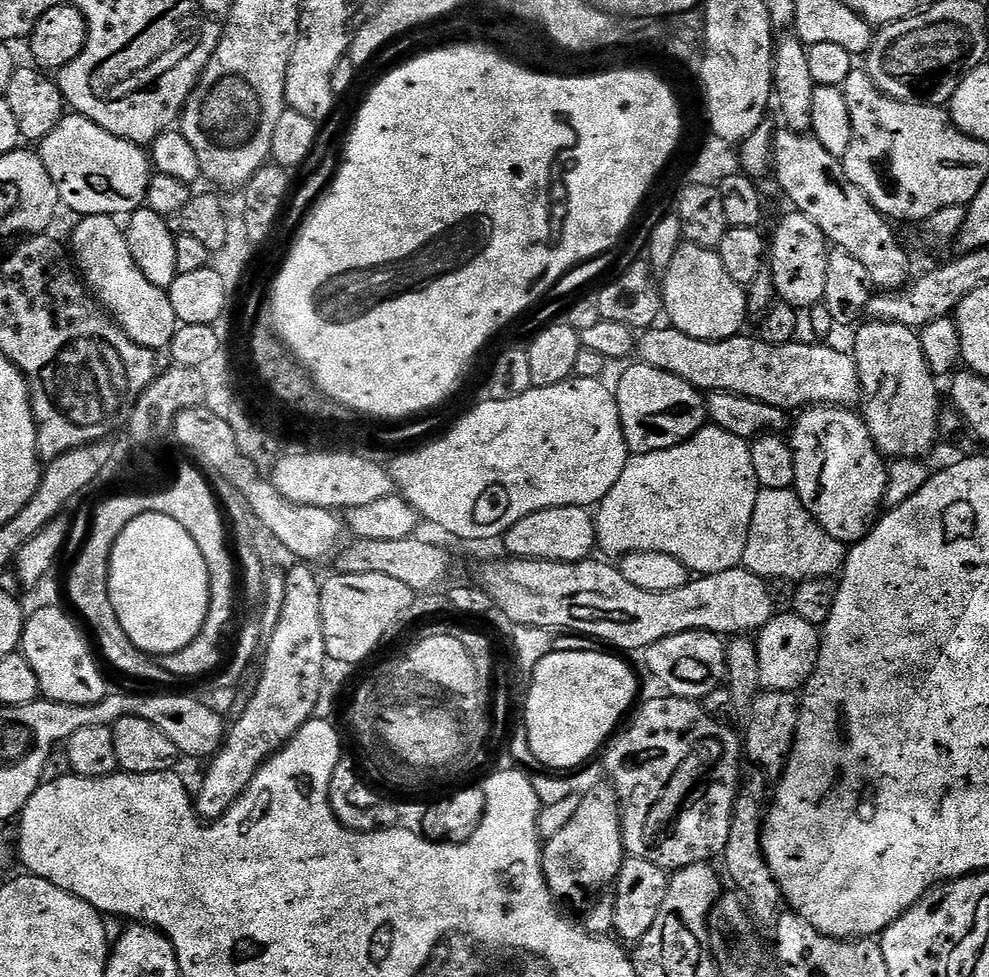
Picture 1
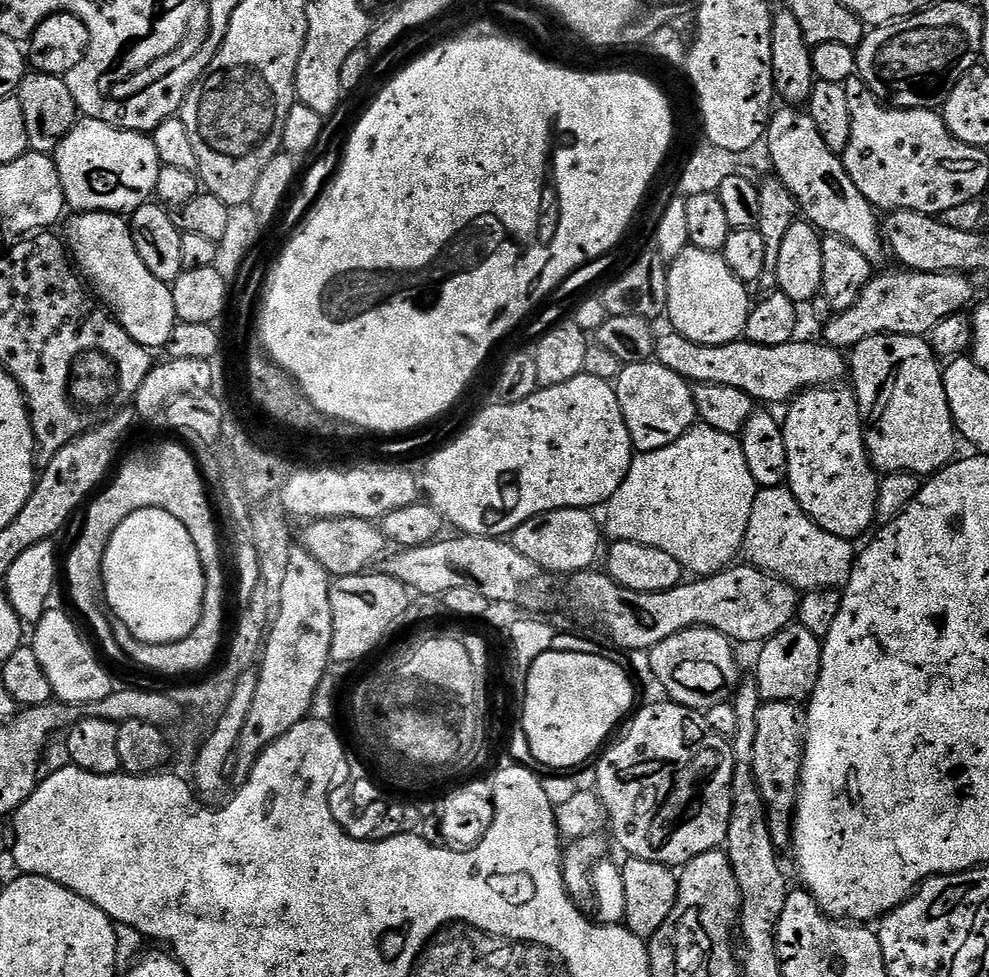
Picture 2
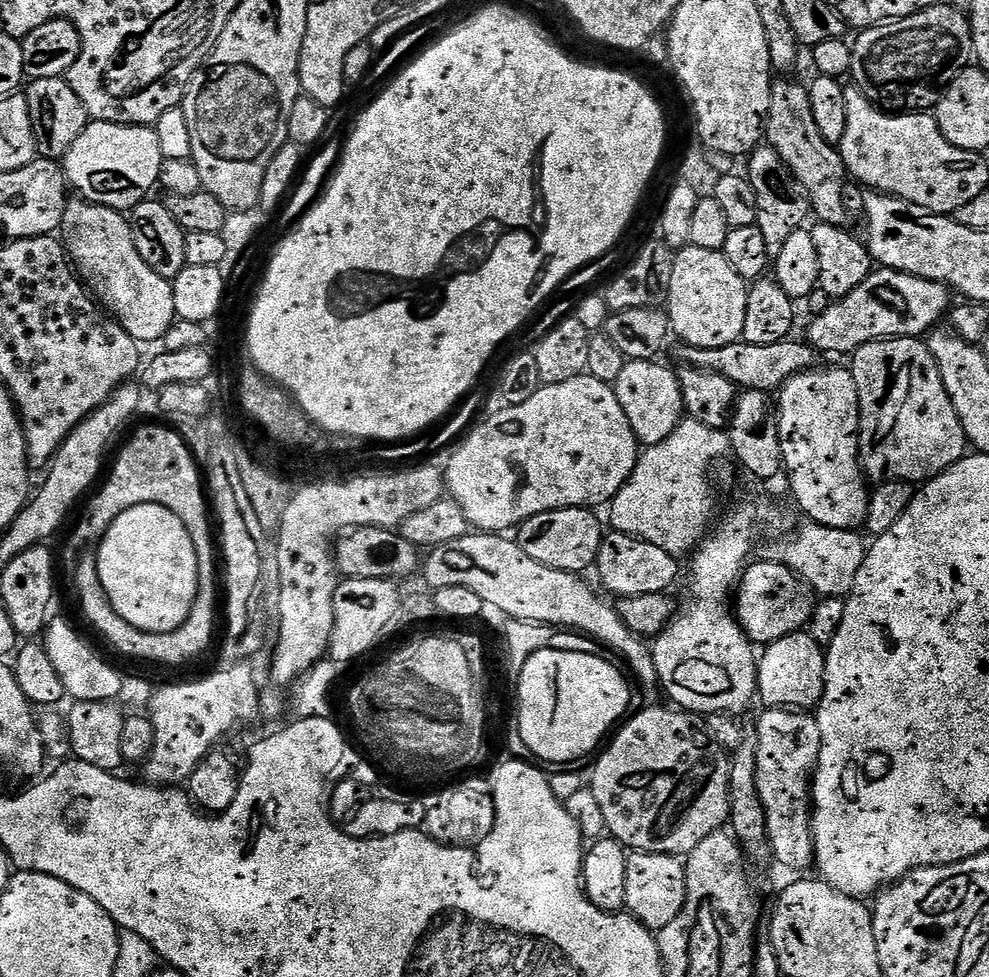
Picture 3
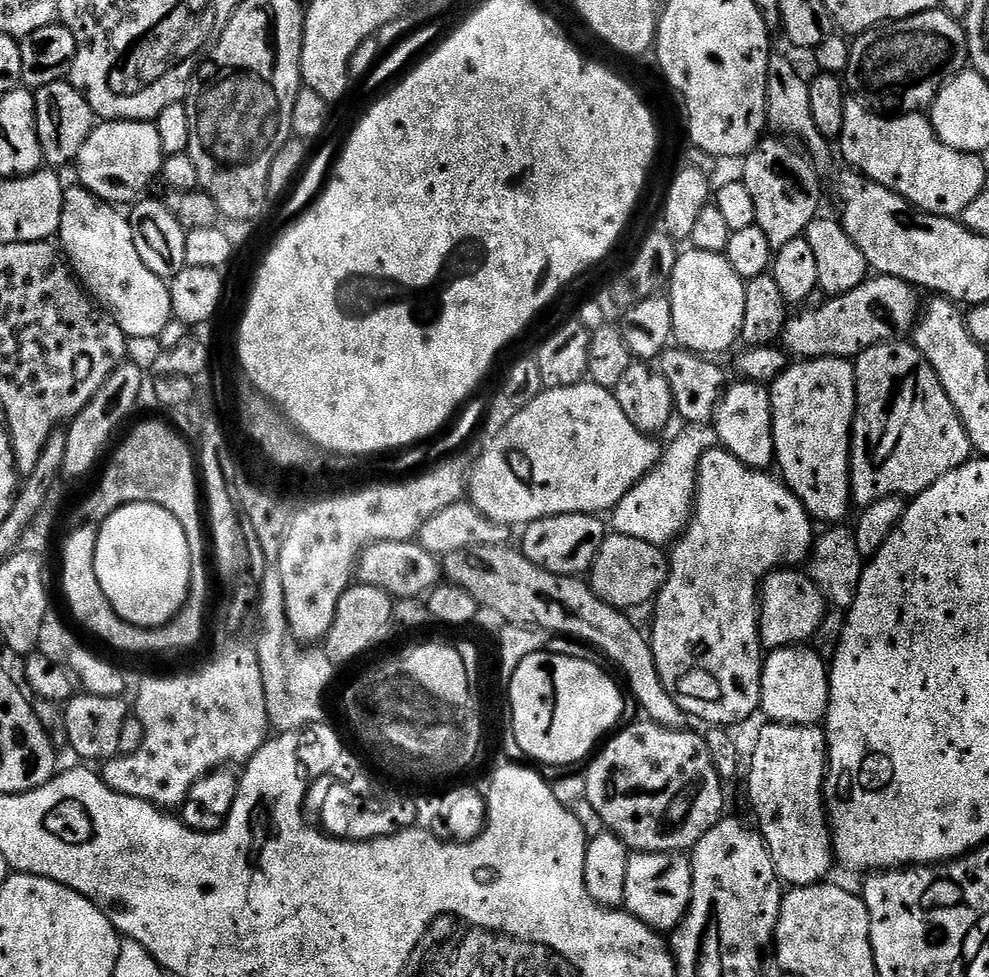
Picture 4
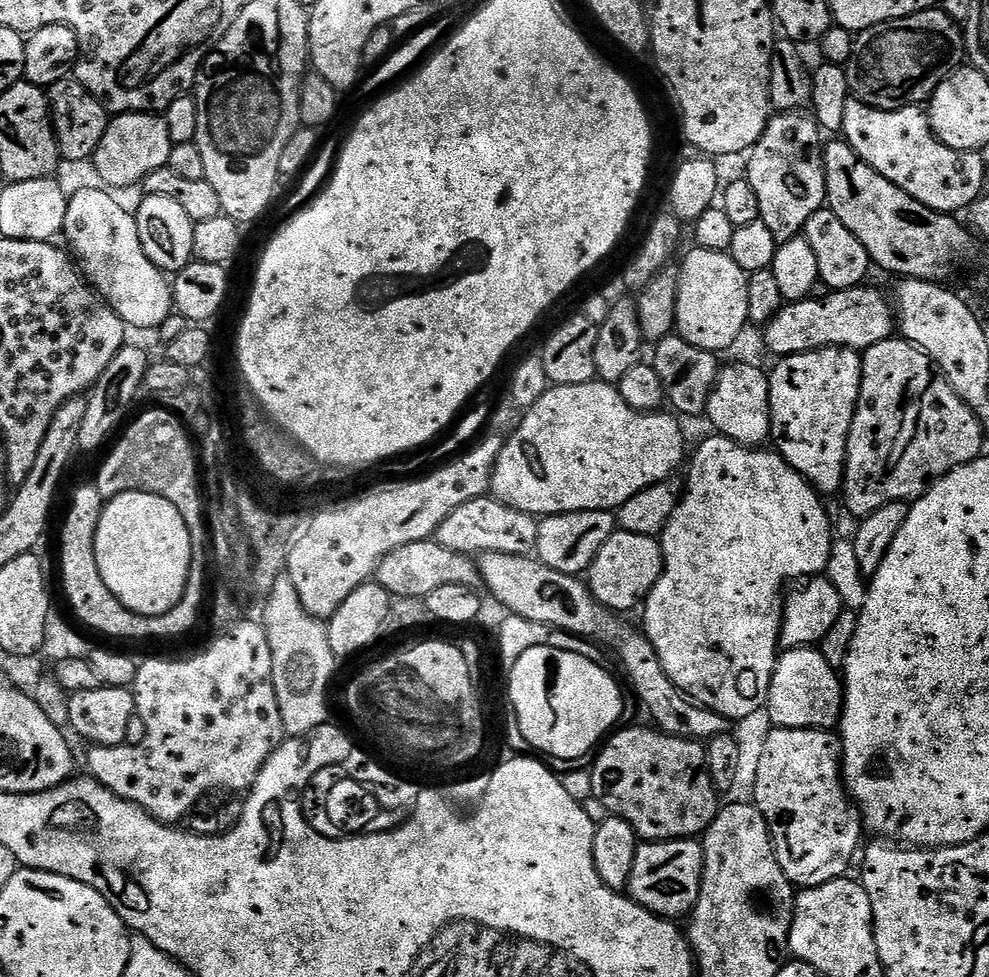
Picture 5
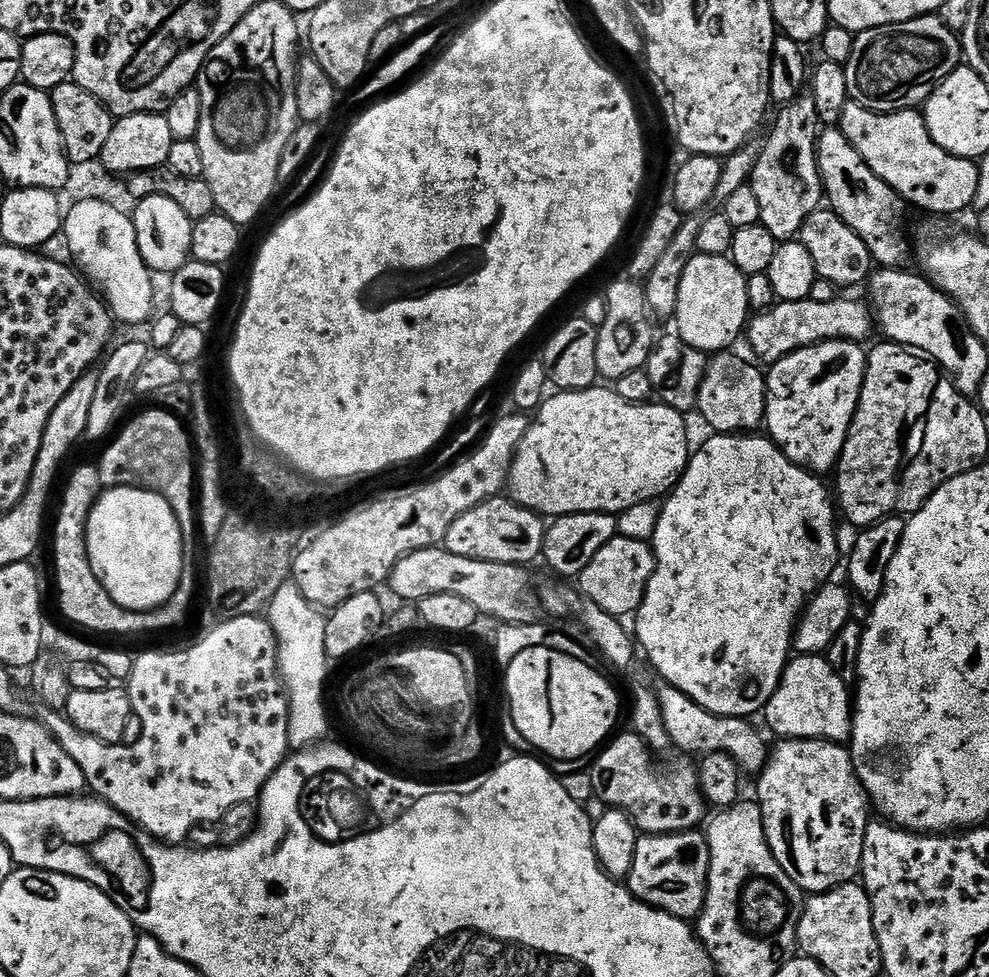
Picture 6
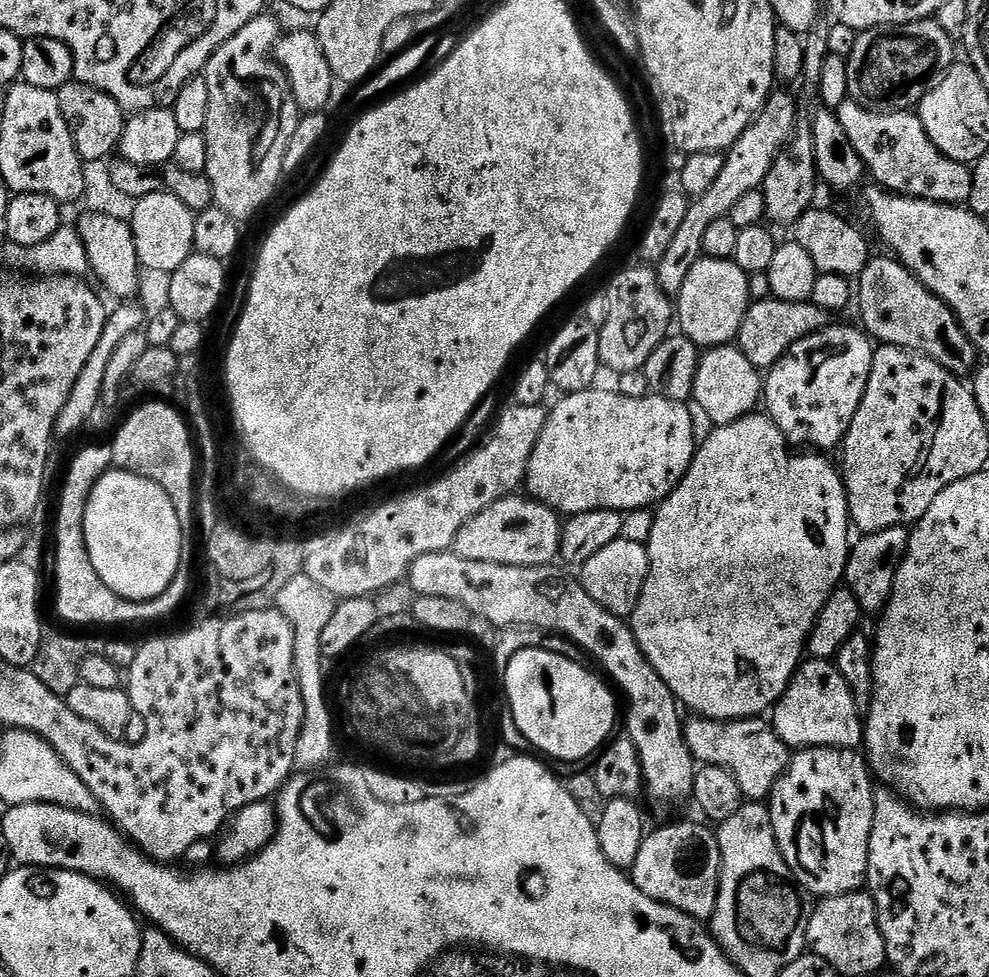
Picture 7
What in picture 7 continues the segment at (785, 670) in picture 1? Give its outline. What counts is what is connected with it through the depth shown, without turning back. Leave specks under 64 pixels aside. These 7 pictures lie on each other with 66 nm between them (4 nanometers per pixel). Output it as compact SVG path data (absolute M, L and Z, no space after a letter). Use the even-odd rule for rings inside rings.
M808 658L796 669L779 700L770 712L770 723L778 738L789 749L854 748L864 743L862 714L856 708L856 695L832 660Z

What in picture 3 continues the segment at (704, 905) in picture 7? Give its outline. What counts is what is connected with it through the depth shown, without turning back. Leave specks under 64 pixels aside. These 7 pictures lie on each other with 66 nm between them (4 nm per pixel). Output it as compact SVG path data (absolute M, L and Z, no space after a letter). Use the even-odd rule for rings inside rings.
M632 852L626 862L625 909L640 923L645 924L654 934L670 926L686 902L685 861L679 856L654 854L653 852Z

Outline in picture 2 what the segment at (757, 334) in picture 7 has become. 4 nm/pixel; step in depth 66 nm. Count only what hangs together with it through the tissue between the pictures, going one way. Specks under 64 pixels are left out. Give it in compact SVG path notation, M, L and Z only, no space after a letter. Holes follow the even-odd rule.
M899 270L888 272L885 276L873 275L871 282L862 290L862 298L850 306L850 310L837 312L827 324L823 325L823 343L833 348L851 350L858 342L871 336L923 336L927 337L946 318L963 313L964 307L972 300L972 284L963 272L913 272Z

